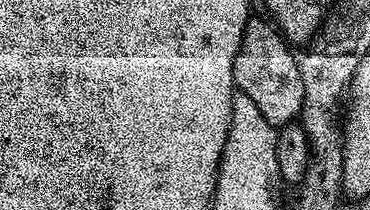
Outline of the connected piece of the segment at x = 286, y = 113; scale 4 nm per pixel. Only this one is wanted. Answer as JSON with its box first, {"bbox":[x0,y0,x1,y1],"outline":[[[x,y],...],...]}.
{"bbox":[233,19,304,129],"outline":[[[255,19],[248,22],[234,60],[233,75],[236,90],[249,96],[260,108],[261,115],[279,129],[294,122],[303,109],[304,84],[296,54],[293,55],[286,40],[268,22],[265,23]]]}

